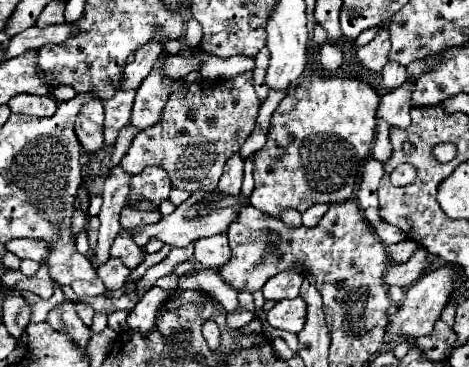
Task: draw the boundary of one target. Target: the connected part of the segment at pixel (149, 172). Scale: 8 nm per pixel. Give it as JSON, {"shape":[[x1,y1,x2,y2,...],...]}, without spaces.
{"shape":[[148,167,142,173,134,175,130,181,130,199,132,197,148,197,152,203,160,203,168,199,172,185,168,173,160,167]]}

